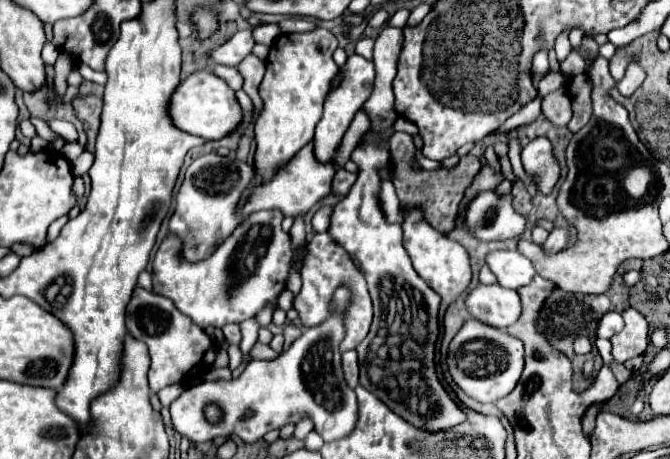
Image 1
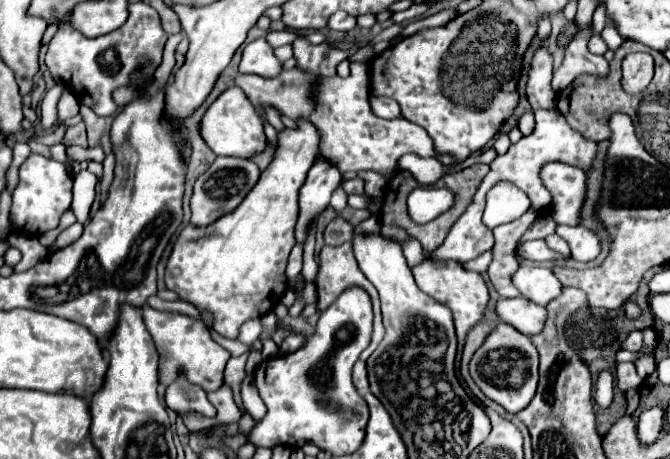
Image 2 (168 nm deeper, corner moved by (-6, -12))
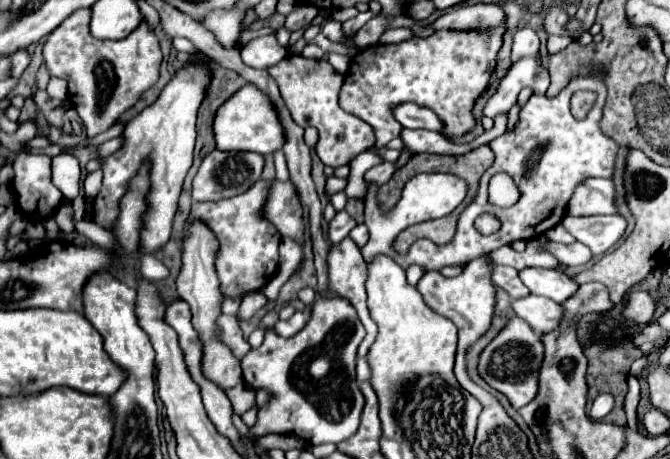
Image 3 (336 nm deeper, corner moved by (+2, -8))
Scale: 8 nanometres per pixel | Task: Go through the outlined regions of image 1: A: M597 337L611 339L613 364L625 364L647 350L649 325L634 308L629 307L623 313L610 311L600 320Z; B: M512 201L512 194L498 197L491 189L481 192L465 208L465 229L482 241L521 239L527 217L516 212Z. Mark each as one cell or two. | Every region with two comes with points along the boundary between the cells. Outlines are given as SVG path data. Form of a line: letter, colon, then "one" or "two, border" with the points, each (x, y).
A: two, border (621, 313), (620, 315), (624, 323), (622, 329), (610, 338)
B: one

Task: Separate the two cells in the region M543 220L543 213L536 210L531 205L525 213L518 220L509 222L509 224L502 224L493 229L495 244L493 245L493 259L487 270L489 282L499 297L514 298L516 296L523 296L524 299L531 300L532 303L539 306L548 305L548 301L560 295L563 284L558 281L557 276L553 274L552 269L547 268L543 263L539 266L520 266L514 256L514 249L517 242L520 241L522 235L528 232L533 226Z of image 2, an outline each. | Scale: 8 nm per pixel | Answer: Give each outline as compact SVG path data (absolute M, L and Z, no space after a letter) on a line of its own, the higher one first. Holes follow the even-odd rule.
M531 205L518 220L502 224L493 229L495 244L493 245L493 259L487 270L489 282L499 297L514 298L520 295L513 286L511 277L519 267L514 256L514 249L522 235L543 220L543 213Z
M543 263L539 266L520 266L513 273L511 280L524 299L539 306L548 305L549 300L560 295L563 287L552 269Z

